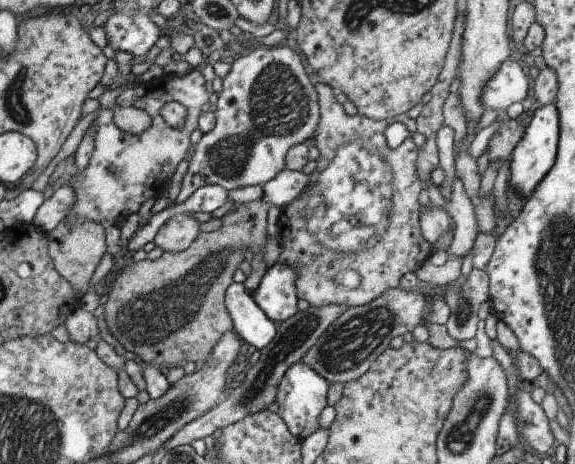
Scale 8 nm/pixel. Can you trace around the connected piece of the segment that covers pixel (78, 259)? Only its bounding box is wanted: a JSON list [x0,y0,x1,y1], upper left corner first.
[46,220,106,299]

